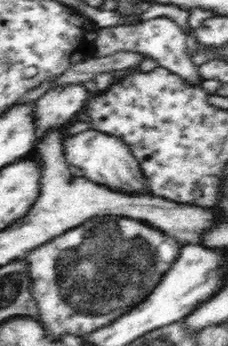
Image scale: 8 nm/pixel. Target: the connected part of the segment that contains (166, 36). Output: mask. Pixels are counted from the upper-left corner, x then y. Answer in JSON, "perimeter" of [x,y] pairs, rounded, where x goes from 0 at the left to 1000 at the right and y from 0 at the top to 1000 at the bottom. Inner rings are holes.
{"perimeter":[[[689,49],[618,58],[592,69],[535,69],[434,84],[421,113],[412,165],[465,165],[518,147],[583,147],[636,165],[667,168],[693,188],[785,217],[833,243],[882,243],[882,223],[842,168],[816,150],[820,101],[750,52]]]}

